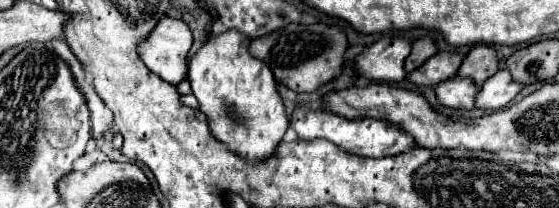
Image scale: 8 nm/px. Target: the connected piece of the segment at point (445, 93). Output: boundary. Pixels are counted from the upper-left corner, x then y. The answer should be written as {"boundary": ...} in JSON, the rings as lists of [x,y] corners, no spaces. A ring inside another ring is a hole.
{"boundary":[[[464,77],[446,79],[434,87],[438,101],[448,109],[472,109],[476,91],[478,87]]]}

